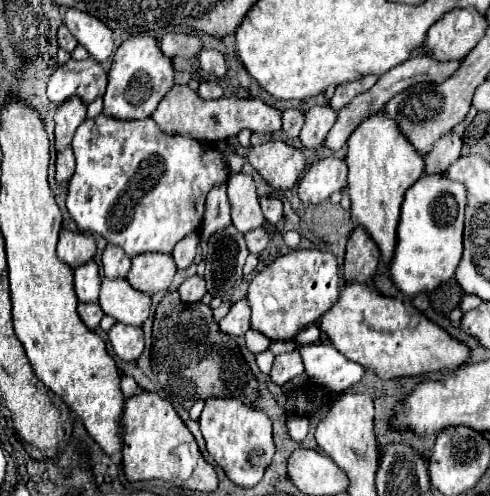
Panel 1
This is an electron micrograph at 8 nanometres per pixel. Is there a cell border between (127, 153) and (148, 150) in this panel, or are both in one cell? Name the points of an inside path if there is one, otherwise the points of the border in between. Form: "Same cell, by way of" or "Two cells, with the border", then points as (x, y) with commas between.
Same cell, by way of (131, 147)

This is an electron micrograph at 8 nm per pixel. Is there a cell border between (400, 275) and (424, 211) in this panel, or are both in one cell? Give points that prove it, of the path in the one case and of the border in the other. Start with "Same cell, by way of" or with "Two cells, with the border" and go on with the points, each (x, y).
Same cell, by way of (412, 241)

